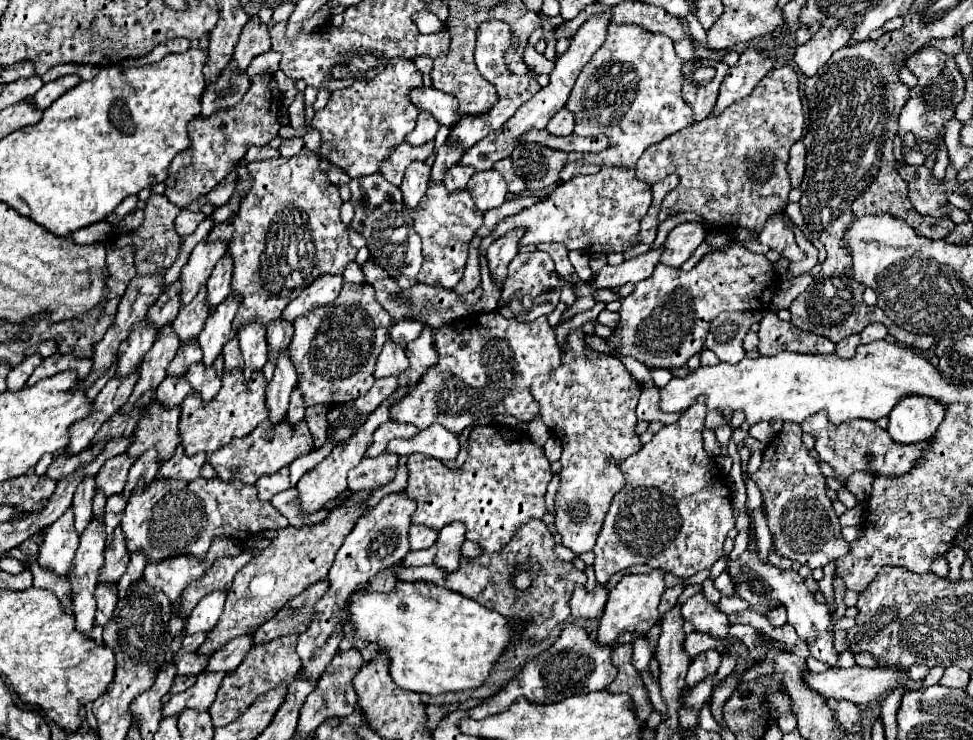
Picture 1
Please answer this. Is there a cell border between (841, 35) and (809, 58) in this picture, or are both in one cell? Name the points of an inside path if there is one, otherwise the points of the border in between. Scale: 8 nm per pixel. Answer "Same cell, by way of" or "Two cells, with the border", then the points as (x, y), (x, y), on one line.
Same cell, by way of (823, 44)

